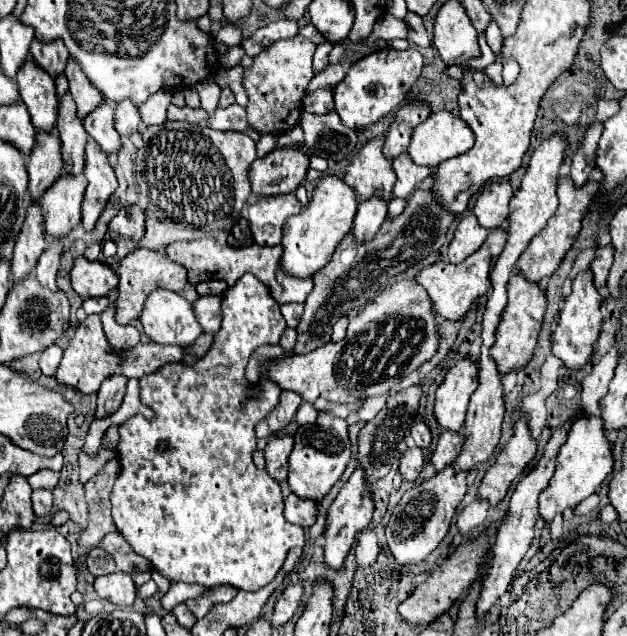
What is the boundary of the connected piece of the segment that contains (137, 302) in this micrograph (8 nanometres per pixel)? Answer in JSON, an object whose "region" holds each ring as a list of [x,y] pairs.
{"region":[[[136,248],[134,252],[130,252],[118,264],[116,272],[118,272],[118,278],[120,278],[120,284],[118,284],[120,294],[118,294],[118,300],[116,300],[116,322],[120,322],[120,324],[128,324],[130,320],[140,316],[144,302],[146,302],[146,298],[152,290],[166,288],[166,290],[172,290],[172,292],[182,292],[184,286],[188,284],[184,266],[172,262],[166,254],[160,254],[160,252],[154,252],[154,250],[148,250],[148,248]]]}

